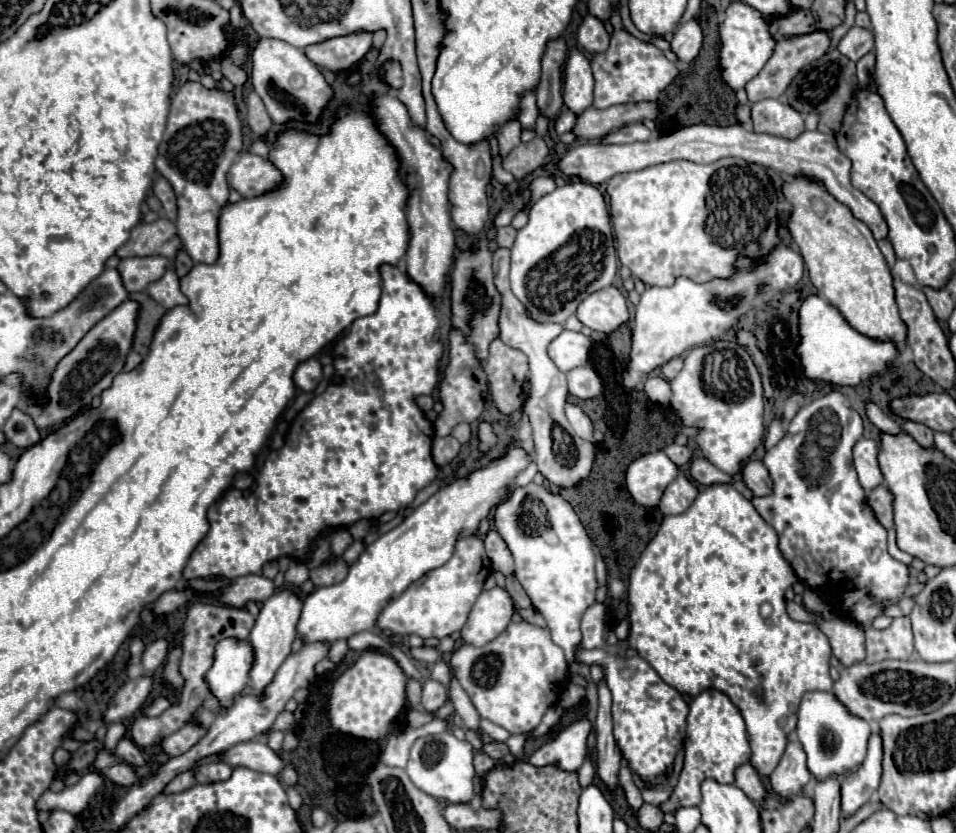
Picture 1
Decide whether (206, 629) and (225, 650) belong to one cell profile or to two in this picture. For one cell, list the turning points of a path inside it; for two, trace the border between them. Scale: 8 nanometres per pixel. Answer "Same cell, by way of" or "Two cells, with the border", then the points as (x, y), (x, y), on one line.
Two cells, with the border (213, 696), (210, 685), (206, 681), (206, 673), (214, 664), (215, 646), (227, 638), (237, 638), (240, 641), (249, 640)

